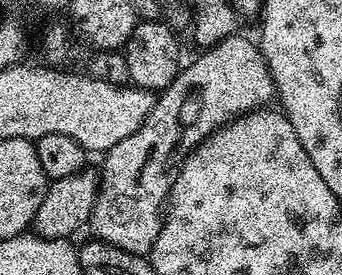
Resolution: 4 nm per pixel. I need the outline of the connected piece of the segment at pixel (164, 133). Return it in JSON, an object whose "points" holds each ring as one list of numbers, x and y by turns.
{"points":[[238,36,225,37,223,41,203,48,202,54,187,69,185,66,168,88,157,94,154,106,148,111,142,125,136,127,136,131,132,131,132,135,126,139,120,139,116,147,106,150,101,158,103,161,98,194,88,222,88,229,94,232,91,234,97,240,106,241,129,253,149,254,162,226,164,206,168,200,172,174,176,169,174,152,181,147,182,141,197,142,203,136,202,129,213,130,244,112,265,106,269,102,266,100,275,96,274,80,262,57,261,48,255,42,253,45,248,38]]}

